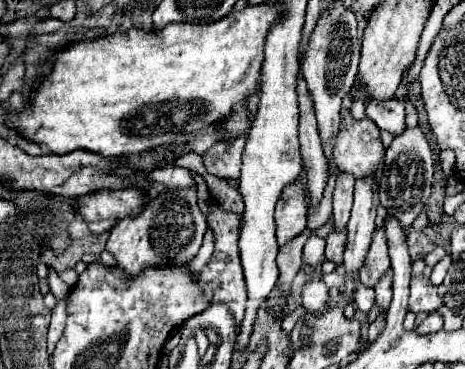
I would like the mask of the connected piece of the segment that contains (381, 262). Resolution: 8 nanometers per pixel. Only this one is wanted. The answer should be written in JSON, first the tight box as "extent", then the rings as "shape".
{"extent":[360,225,390,287],"shape":[[[384,225],[376,227],[370,243],[370,251],[366,255],[366,261],[360,269],[360,281],[368,287],[374,287],[374,283],[390,269],[390,257],[388,257],[388,245],[386,245],[386,233]]]}

